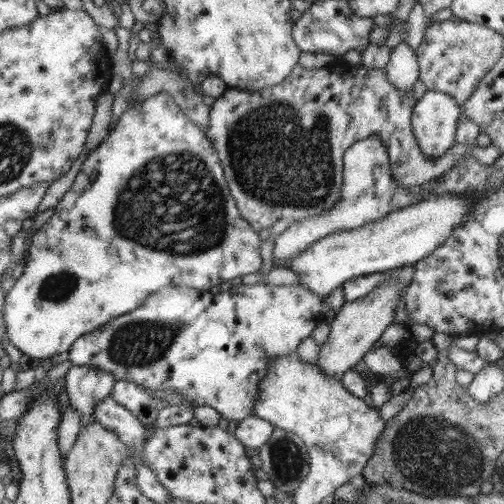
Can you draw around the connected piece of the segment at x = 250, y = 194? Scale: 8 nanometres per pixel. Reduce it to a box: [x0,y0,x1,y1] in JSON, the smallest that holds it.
[205,64,474,232]

